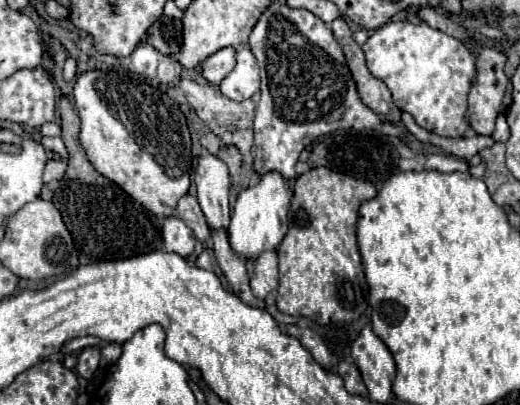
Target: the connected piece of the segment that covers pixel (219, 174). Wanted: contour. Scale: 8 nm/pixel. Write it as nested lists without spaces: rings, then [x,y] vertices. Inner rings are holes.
[[[211,153],[199,155],[195,167],[195,185],[197,185],[199,205],[207,217],[209,227],[227,227],[229,225],[227,165]]]

